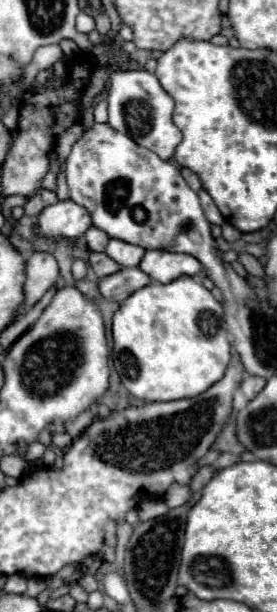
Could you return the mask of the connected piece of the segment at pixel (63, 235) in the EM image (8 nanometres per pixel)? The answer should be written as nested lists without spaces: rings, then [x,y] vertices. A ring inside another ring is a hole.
[[[57,201],[37,217],[37,235],[53,241],[77,241],[89,227],[89,213],[73,201]]]

